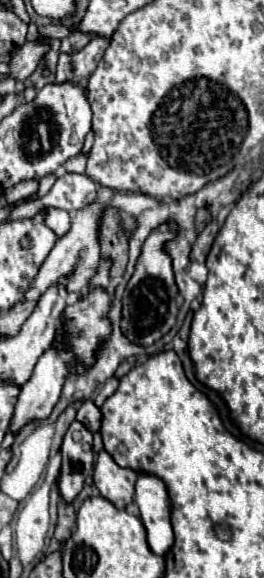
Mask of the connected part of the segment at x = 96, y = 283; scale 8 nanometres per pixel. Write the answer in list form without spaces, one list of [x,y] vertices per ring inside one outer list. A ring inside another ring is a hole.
[[[100,261],[98,273],[96,273],[96,277],[90,281],[90,287],[106,287],[106,285],[108,285],[108,269],[110,269],[110,263],[108,263],[108,261]]]

